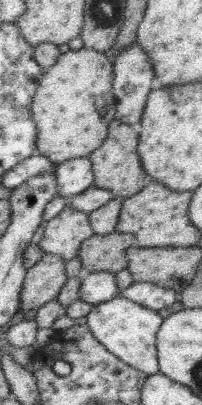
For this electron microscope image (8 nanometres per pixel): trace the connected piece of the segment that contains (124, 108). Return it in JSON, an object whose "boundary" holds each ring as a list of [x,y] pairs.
{"boundary":[[[137,42],[121,51],[115,65],[119,108],[117,119],[131,125],[143,122],[150,95],[158,88],[152,56]]]}

